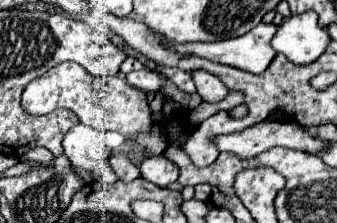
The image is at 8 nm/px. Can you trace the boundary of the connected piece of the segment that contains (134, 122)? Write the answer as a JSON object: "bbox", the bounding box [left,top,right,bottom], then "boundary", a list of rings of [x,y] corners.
{"bbox":[21,63,153,161],"boundary":[[[61,63],[53,67],[49,73],[33,79],[25,87],[21,105],[27,113],[33,113],[33,115],[45,115],[45,113],[51,113],[53,109],[69,109],[79,117],[81,123],[91,125],[99,131],[107,131],[107,129],[121,131],[133,143],[137,161],[143,161],[141,147],[137,145],[137,135],[151,131],[151,125],[153,125],[151,109],[145,99],[145,93],[129,87],[127,81],[121,77],[101,79],[101,77],[93,77],[91,73],[85,73],[85,69],[81,69],[81,65],[77,63]]]}

